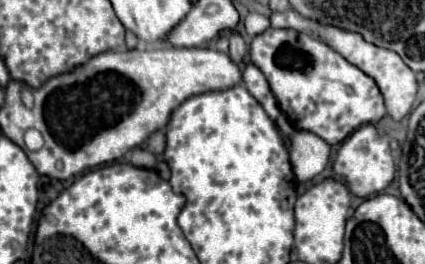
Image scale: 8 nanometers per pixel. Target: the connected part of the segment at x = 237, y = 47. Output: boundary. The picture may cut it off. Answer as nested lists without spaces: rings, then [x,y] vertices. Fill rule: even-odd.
[[[231,32],[229,34],[229,56],[231,56],[231,60],[235,60],[237,64],[241,64],[243,62],[243,58],[245,58],[245,54],[247,54],[247,42],[245,42],[245,38],[239,34],[239,32]]]

